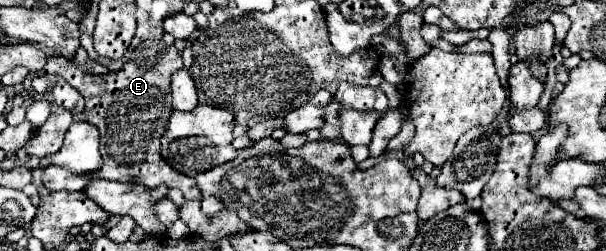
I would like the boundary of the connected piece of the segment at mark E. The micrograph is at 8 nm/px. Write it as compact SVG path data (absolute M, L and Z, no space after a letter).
M165 45L165 51L161 51L157 57L159 59L153 57L153 61L149 61L149 63L129 61L121 71L107 73L107 75L89 75L89 73L83 73L81 69L77 69L65 57L49 57L47 65L41 71L27 75L27 79L23 81L23 87L35 99L39 99L39 95L33 91L31 81L35 77L41 77L47 73L65 77L67 83L73 85L85 97L85 109L79 115L73 115L65 109L51 111L45 125L39 127L35 137L25 143L25 151L29 155L45 157L49 153L59 151L67 129L75 121L87 121L87 123L95 125L101 133L101 155L105 161L103 169L99 169L95 173L87 173L87 175L73 175L65 167L57 167L57 165L45 167L43 177L41 177L45 189L49 189L49 191L61 191L61 189L83 191L83 187L87 187L87 183L91 179L111 179L111 181L123 181L123 183L143 183L147 187L157 187L161 183L167 183L169 187L181 189L185 199L195 199L195 201L203 199L195 179L175 171L161 157L161 137L167 131L167 123L169 123L169 117L173 111L171 91L169 91L171 75L175 71L183 69L183 59L181 59L181 51L175 45Z

